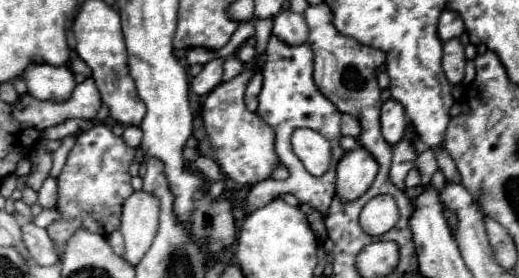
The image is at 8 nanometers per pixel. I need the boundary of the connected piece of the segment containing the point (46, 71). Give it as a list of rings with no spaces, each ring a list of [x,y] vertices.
[[[29,65],[25,71],[27,91],[39,101],[67,101],[75,89],[75,77],[67,67]]]

